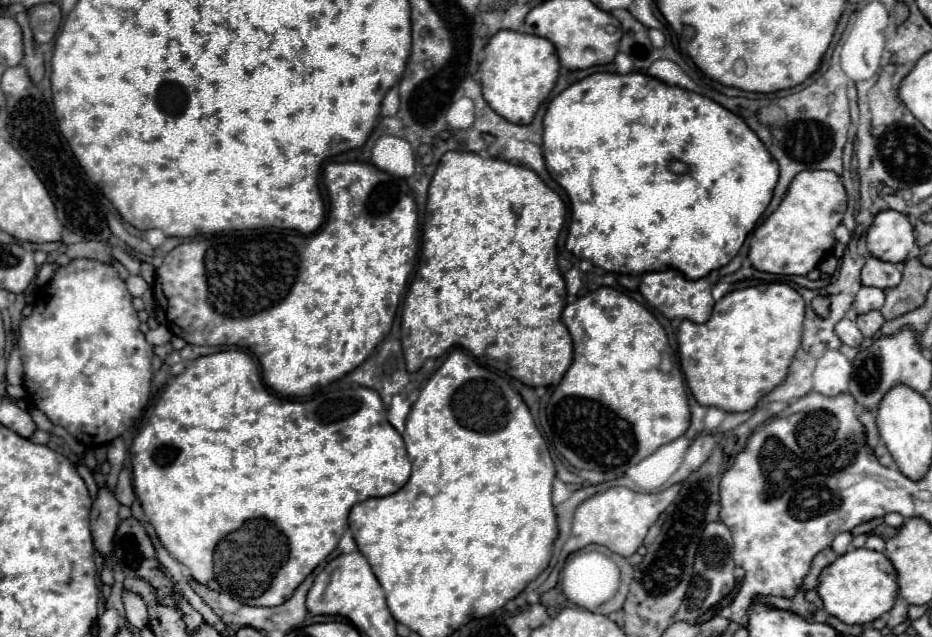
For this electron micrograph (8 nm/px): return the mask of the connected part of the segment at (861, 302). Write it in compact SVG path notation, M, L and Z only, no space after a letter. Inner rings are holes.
M862 287L856 295L856 301L854 301L854 309L860 315L866 311L880 309L882 305L884 305L884 291L876 289L876 287Z

